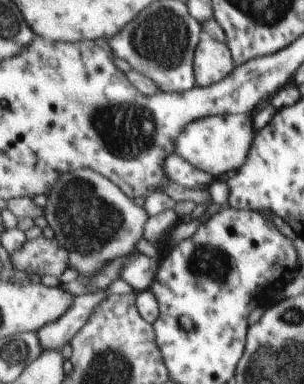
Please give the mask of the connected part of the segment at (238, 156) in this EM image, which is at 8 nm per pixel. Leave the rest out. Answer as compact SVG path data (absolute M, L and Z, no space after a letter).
M231 114L195 120L178 138L176 153L195 164L195 167L207 171L215 179L221 179L231 171L237 172L246 165L256 141L257 131L253 127L252 118L252 115Z

